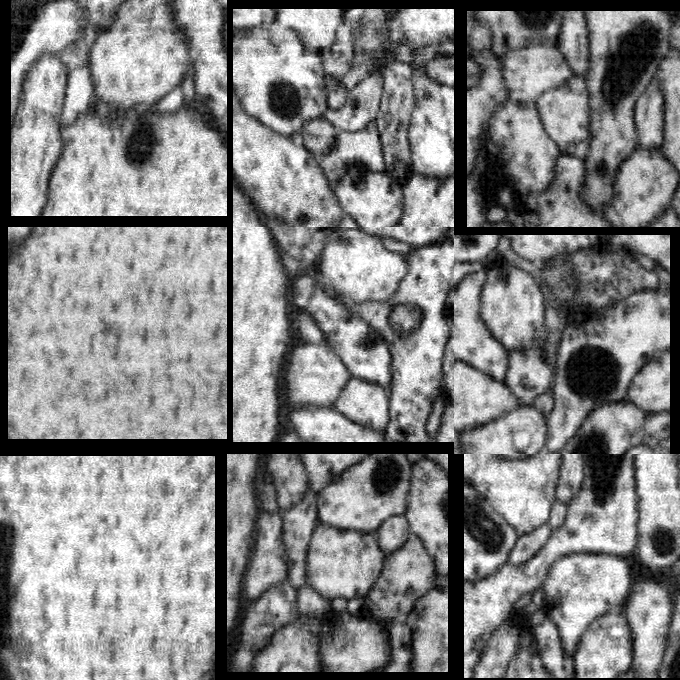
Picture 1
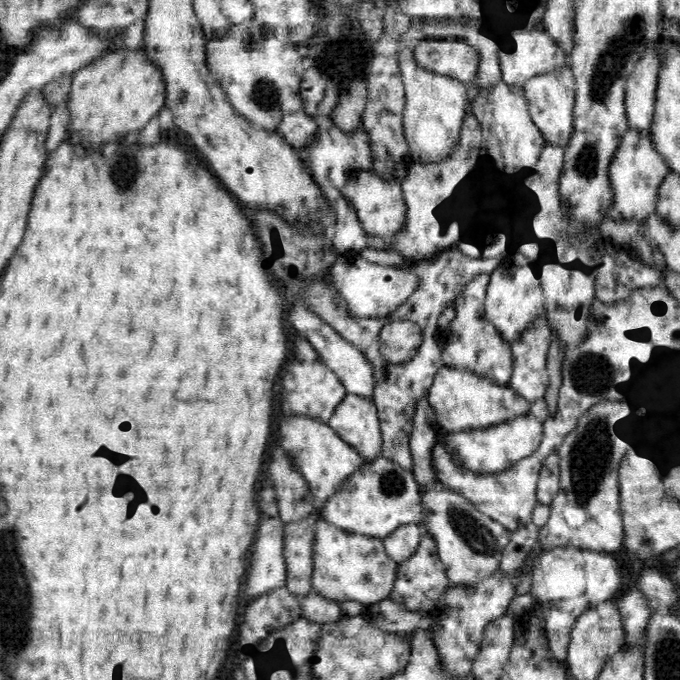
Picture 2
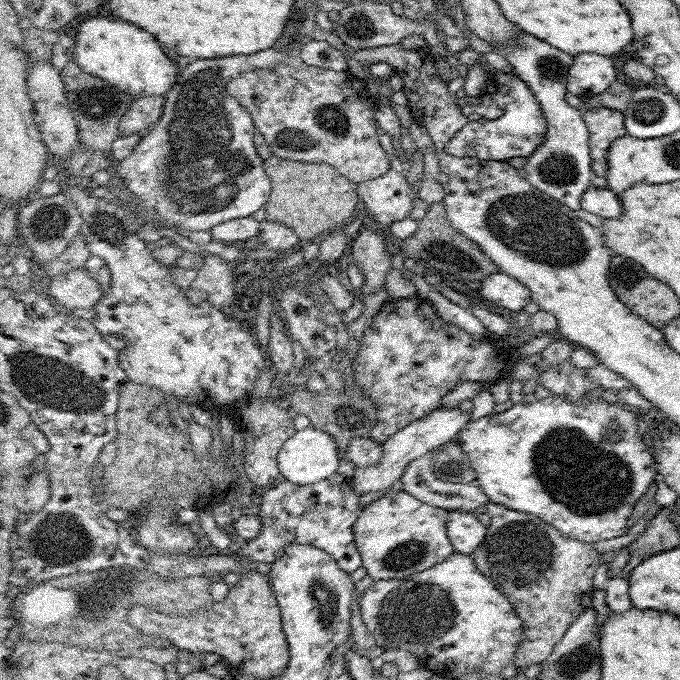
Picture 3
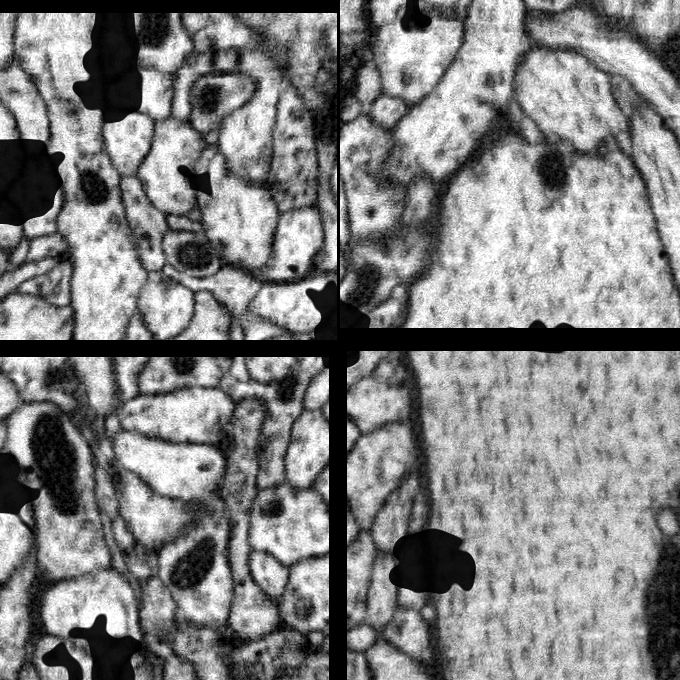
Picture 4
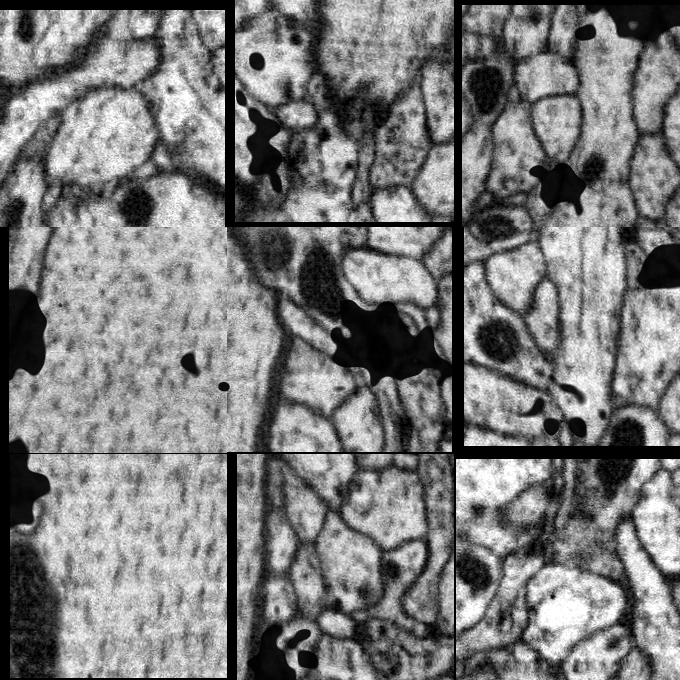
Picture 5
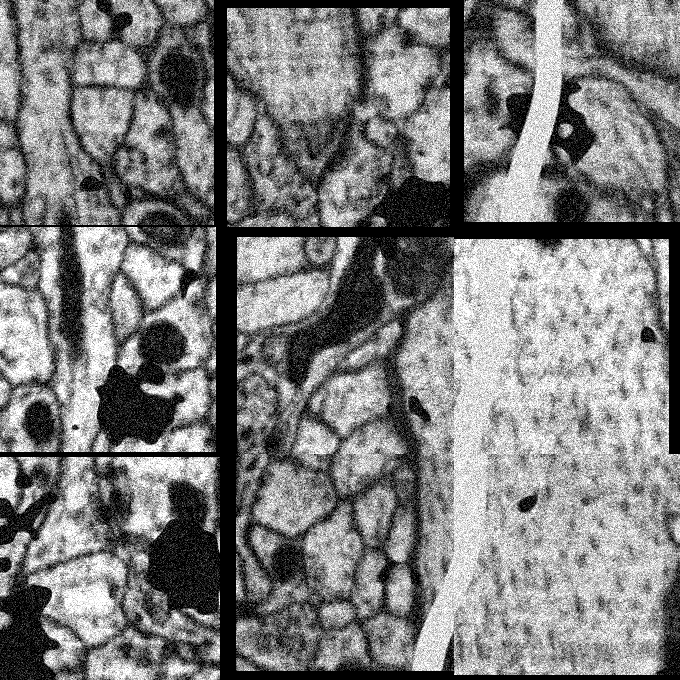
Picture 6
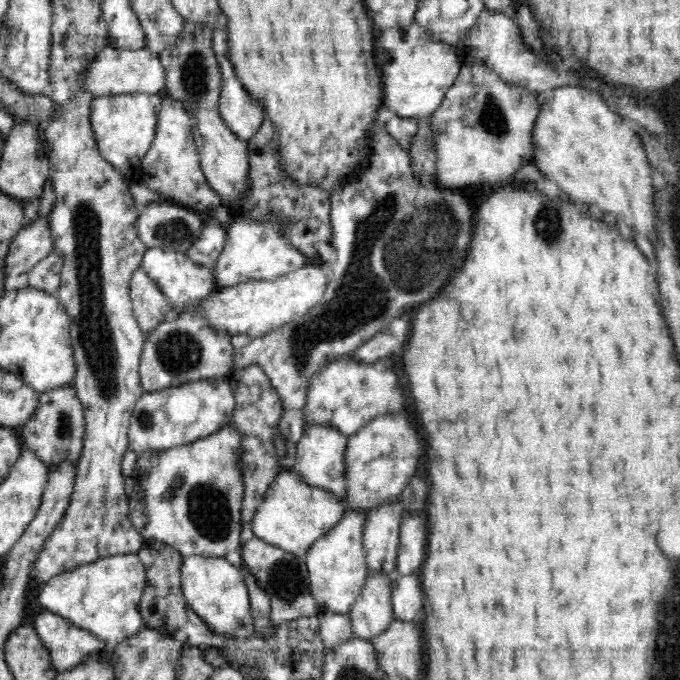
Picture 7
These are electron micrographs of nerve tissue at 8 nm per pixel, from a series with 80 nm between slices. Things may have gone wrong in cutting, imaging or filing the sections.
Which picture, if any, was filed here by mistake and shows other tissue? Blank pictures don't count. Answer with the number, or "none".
3

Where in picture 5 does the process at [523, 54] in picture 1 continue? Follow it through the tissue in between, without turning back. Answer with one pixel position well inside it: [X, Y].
[546, 75]

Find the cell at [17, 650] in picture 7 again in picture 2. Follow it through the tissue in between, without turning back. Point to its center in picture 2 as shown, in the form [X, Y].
[620, 679]

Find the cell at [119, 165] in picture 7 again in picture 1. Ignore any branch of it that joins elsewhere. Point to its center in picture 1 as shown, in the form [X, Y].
[564, 112]

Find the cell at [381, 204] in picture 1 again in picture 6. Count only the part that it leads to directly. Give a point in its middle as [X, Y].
[274, 248]

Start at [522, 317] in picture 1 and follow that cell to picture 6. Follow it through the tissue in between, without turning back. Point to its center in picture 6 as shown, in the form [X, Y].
[158, 279]

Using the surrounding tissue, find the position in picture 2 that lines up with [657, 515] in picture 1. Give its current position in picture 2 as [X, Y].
[637, 514]

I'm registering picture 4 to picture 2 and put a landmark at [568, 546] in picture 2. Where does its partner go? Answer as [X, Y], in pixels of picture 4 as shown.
[96, 573]

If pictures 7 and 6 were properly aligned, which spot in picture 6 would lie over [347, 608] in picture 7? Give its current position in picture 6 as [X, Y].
[343, 596]

